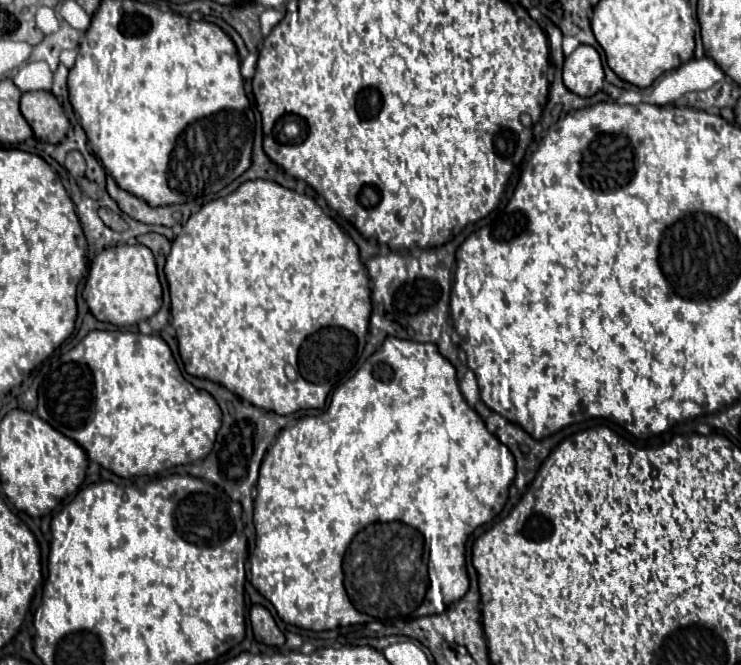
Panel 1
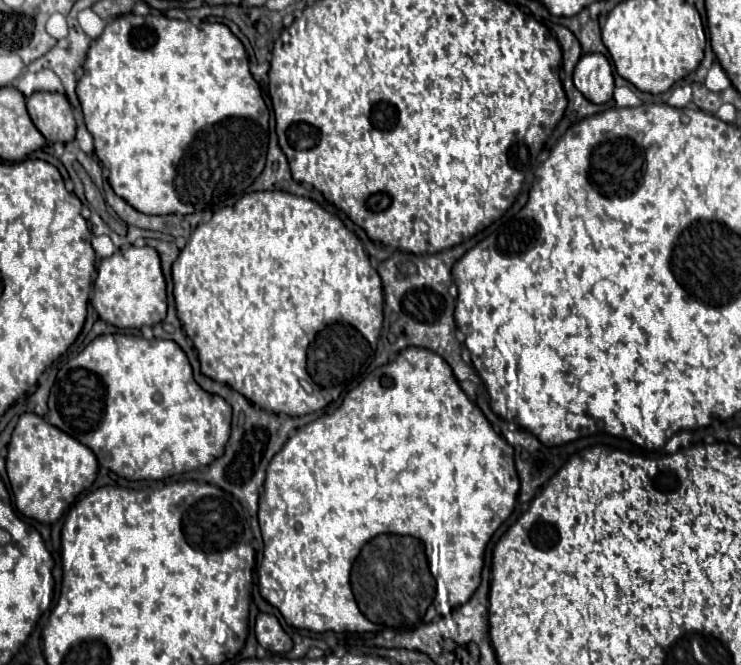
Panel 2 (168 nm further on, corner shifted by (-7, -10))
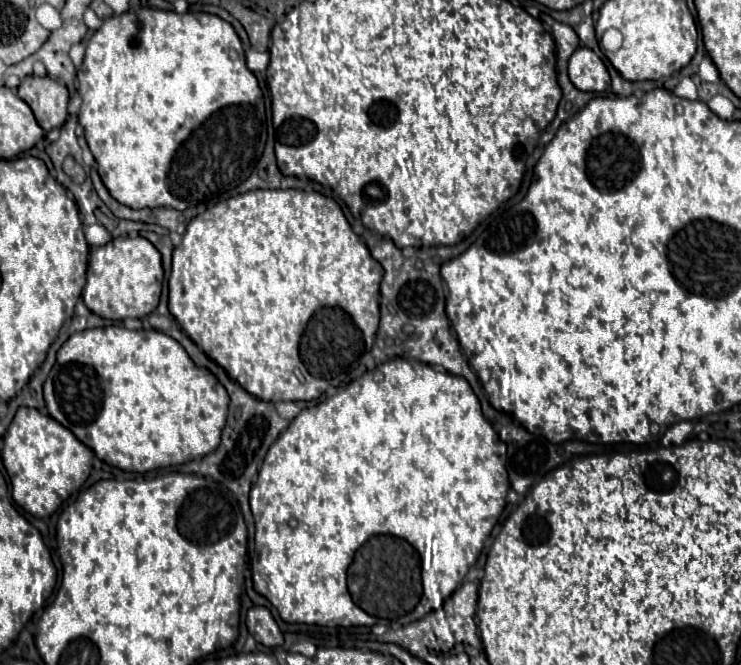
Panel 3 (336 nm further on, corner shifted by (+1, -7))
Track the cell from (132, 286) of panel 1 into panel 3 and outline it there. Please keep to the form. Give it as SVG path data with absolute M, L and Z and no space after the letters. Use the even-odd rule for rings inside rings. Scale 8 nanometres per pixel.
M143 237L113 239L103 247L93 247L89 255L87 283L83 289L85 305L99 317L111 321L141 319L155 311L161 297L163 267L159 251Z

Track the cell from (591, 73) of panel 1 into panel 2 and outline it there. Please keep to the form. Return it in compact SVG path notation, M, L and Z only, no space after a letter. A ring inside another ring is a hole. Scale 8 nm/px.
M583 54L575 66L573 82L575 88L595 104L603 104L613 98L613 70L603 54Z

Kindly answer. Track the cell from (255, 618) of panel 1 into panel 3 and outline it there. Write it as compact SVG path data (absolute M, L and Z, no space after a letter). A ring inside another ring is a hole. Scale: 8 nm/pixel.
M251 607L247 613L247 629L253 635L253 639L265 647L281 647L284 636L275 619L271 617L269 609L265 607Z

